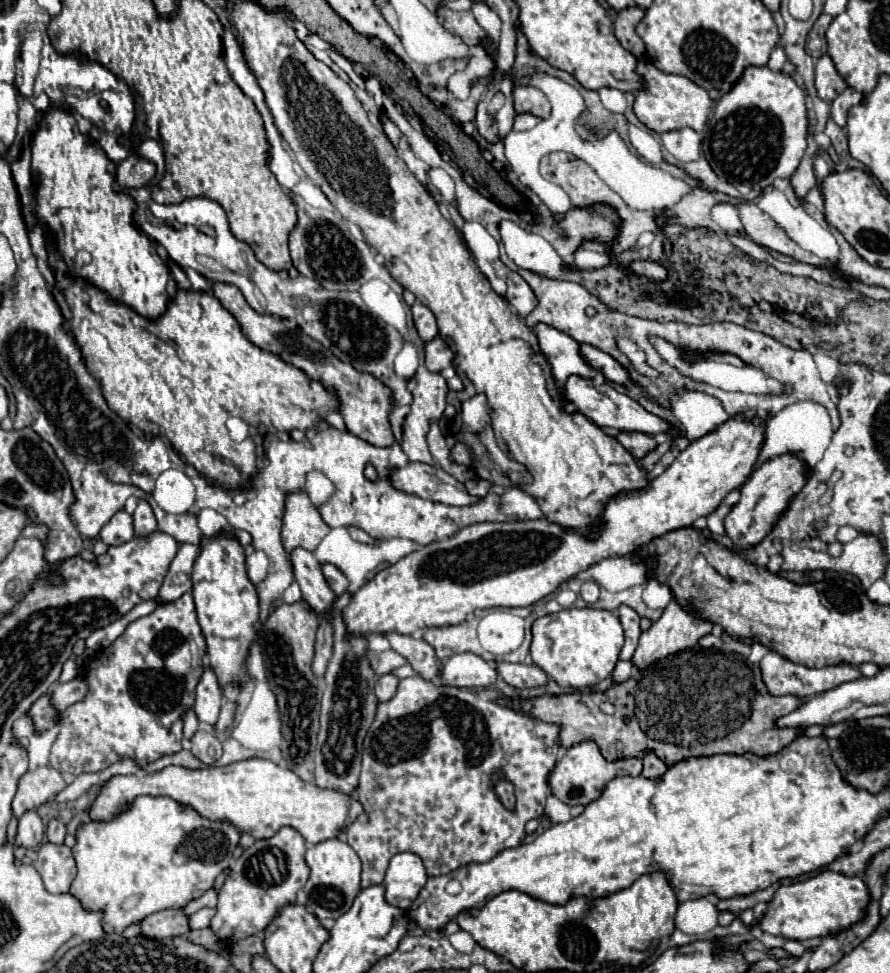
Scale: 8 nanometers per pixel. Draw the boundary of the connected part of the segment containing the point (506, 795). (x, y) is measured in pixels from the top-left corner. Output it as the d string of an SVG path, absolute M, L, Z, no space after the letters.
M499 772L493 774L495 776L495 792L499 796L499 800L511 810L515 806L515 794L513 794L513 784L509 784L507 780L503 780L503 776Z

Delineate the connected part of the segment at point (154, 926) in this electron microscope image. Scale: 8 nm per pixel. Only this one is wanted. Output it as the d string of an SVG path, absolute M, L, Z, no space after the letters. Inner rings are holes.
M169 910L169 912L155 912L153 916L147 916L141 922L141 934L149 938L171 938L171 936L187 936L189 924L187 916L181 910Z

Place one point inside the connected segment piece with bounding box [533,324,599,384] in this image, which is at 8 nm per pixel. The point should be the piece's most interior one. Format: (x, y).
(563, 352)

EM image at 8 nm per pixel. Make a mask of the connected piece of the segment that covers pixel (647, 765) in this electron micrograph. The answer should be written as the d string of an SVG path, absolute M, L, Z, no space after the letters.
M645 754L645 758L643 758L643 776L645 778L663 776L665 770L667 770L667 766L655 754Z

